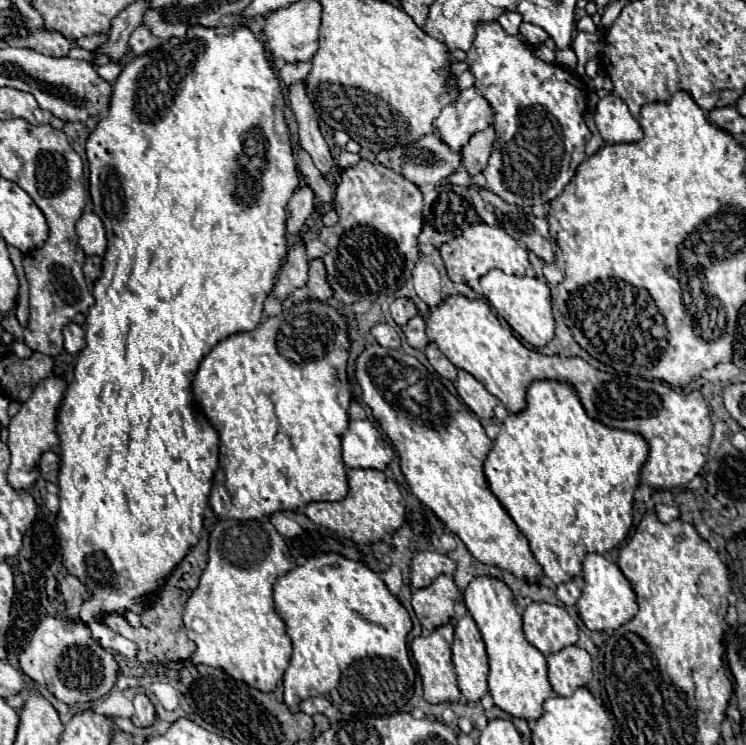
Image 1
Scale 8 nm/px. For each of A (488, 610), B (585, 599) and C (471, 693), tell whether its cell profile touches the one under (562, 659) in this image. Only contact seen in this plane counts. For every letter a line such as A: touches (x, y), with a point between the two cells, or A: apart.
A: touches (548, 676)
B: apart
C: apart

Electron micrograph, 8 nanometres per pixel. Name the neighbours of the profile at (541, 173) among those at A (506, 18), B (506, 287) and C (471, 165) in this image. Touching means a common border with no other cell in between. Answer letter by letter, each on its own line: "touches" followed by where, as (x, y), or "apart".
A: touches (505, 30)
B: apart
C: touches (492, 146)

